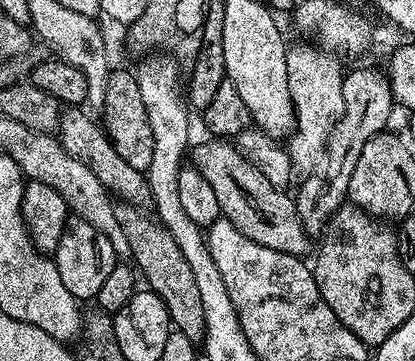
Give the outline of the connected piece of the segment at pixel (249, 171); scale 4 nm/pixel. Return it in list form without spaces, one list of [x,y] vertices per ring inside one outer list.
[[[209,138],[206,144],[195,148],[191,152],[192,163],[201,171],[203,178],[211,182],[224,219],[231,221],[247,238],[259,242],[259,246],[267,246],[292,256],[308,257],[311,236],[299,218],[292,195],[273,186],[239,147],[224,139]]]

